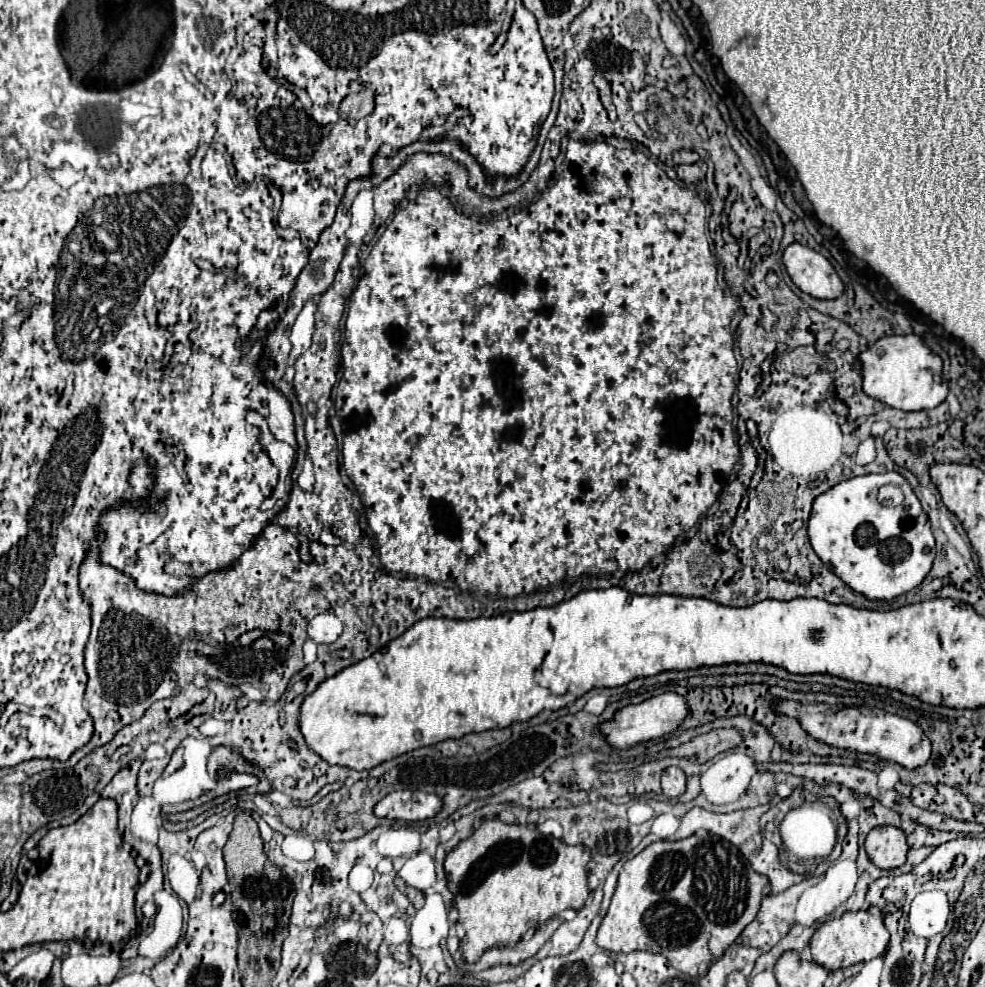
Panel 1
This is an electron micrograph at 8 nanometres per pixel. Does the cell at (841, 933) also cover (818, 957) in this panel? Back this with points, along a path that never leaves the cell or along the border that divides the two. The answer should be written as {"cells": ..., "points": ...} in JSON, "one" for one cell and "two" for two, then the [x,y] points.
{"cells":"one","points":[[830,935]]}

